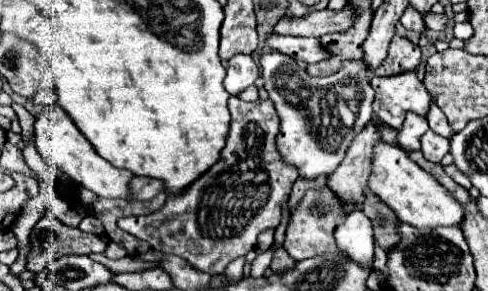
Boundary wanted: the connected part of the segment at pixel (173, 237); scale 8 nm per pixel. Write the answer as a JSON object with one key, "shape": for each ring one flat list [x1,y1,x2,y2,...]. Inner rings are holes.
{"shape":[[230,96,228,110,232,114,230,132,226,138,226,146,220,152,220,160,206,170,198,180,194,180,188,188,184,188,178,194,168,194,168,200,164,208,158,212,152,212,148,216,128,216,120,218,118,226,120,230,146,240,154,250,162,250,166,254,176,254,184,260,188,260,192,266,196,266,202,272,208,274,222,274,226,264,232,260,246,256,256,246,256,236,266,228,276,228,282,220,282,202,290,196,292,184,298,178,298,172,294,166,288,166,280,160,280,154,276,152,274,138,278,134,278,114,270,100,264,102,245,102],[250,156,250,166,238,166,242,160]]}

